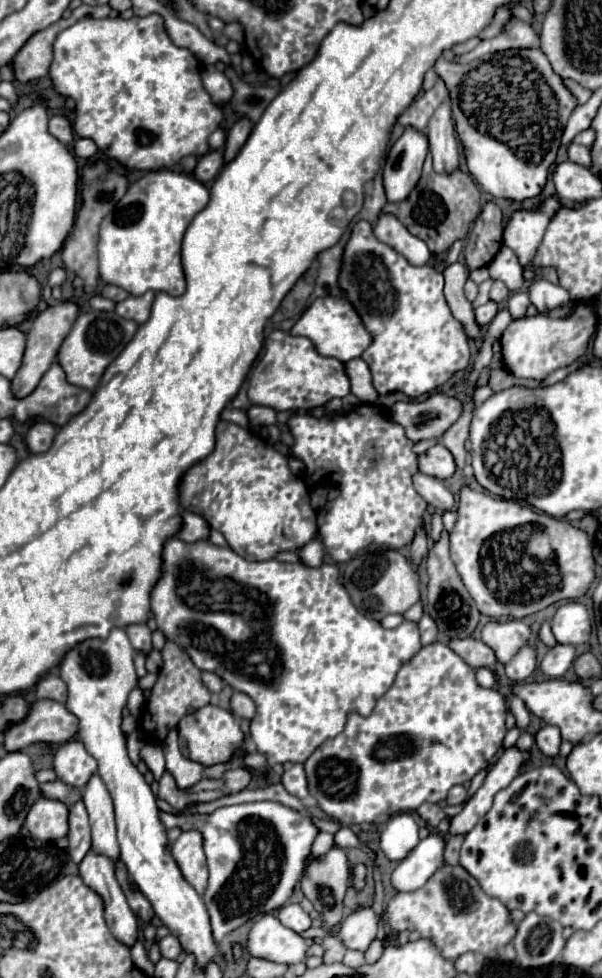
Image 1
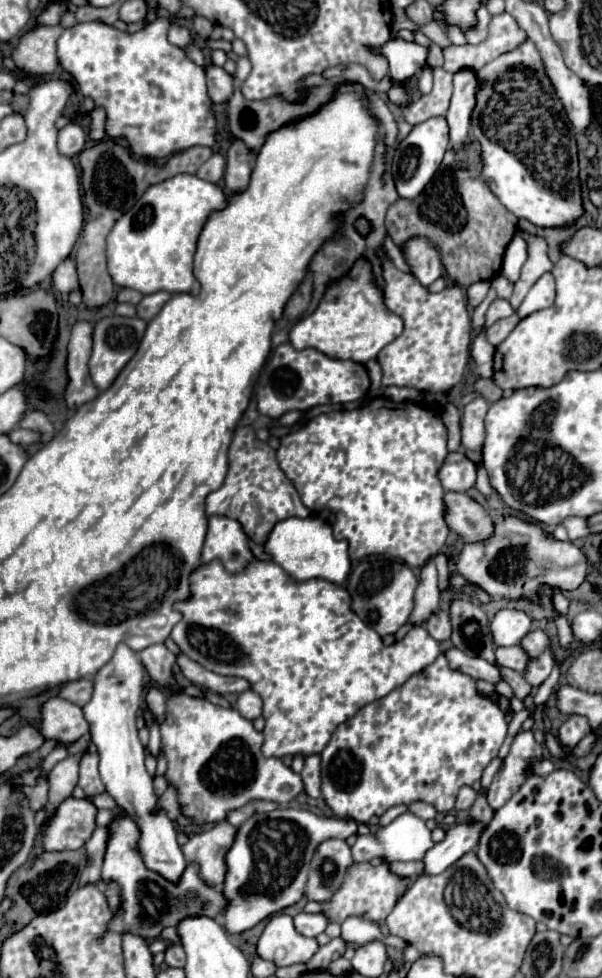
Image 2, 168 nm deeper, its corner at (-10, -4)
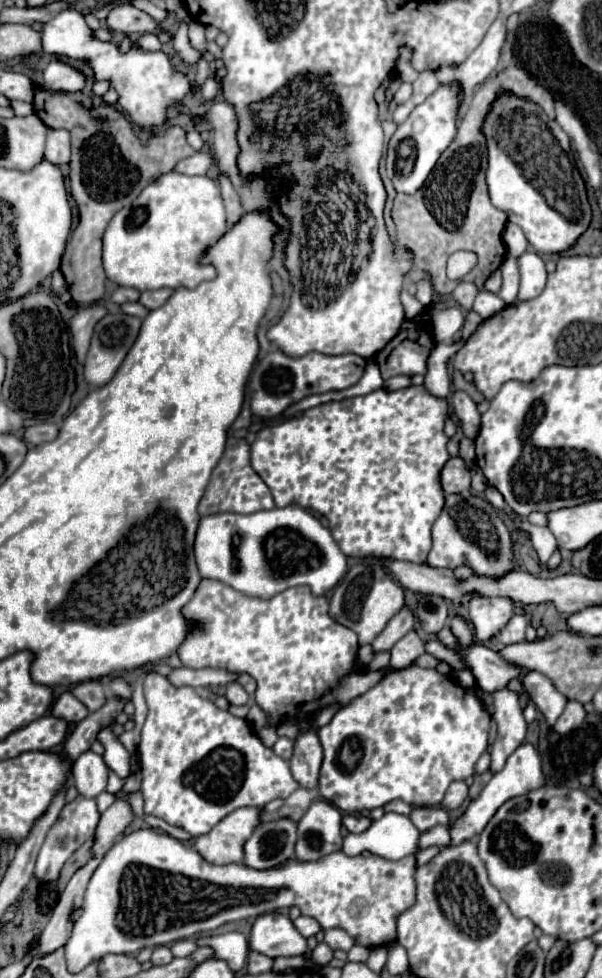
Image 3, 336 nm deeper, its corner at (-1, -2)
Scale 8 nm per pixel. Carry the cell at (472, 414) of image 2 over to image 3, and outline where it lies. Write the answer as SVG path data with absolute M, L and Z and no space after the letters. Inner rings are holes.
M455 391L453 411L461 421L461 433L469 439L475 439L479 433L479 417L481 417L477 411L477 403L465 391Z

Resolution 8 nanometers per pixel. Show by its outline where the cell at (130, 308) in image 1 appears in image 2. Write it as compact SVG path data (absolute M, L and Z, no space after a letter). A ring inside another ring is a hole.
M160 291L160 293L152 293L152 295L146 295L140 303L138 303L138 317L142 317L144 321L150 321L158 315L158 311L164 307L164 303L170 299L170 293L166 291Z

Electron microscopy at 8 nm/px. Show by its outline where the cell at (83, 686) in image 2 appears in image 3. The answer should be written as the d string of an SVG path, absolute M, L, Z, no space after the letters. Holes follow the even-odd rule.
M83 681L79 685L75 685L71 689L71 693L93 713L97 709L101 709L107 701L107 695L105 695L105 689L99 681Z

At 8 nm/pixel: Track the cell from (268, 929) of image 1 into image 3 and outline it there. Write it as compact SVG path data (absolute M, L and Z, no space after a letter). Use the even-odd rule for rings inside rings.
M283 913L259 915L249 937L249 947L271 959L295 957L307 953L307 939L293 927Z

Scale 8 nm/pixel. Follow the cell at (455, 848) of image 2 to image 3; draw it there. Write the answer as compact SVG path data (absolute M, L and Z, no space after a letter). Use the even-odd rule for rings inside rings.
M523 743L521 747L515 749L515 753L507 759L505 767L493 775L493 779L485 785L485 789L481 791L481 795L471 801L471 805L465 809L465 813L453 821L449 825L449 835L451 835L451 845L461 845L463 841L469 841L469 839L475 839L483 829L485 825L489 823L489 819L495 815L495 811L499 809L499 805L503 805L507 799L511 797L517 797L517 795L523 795L523 793L529 793L531 789L539 789L543 787L547 781L547 777L543 775L543 769L541 769L541 759L539 759L539 753L535 751L533 745L529 743Z

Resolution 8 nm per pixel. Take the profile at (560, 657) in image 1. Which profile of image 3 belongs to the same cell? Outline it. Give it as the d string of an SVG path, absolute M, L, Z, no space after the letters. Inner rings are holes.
M447 625L437 633L437 639L439 639L441 643L445 643L447 647L451 647L451 649L455 649L457 653L463 655L465 665L467 665L467 667L471 669L471 673L475 675L479 687L481 687L483 691L487 691L487 693L495 693L495 691L507 687L507 683L509 683L511 679L517 679L517 677L523 675L523 669L519 669L519 667L513 665L513 663L503 661L503 659L499 657L499 653L491 651L491 649L485 647L485 645L475 643L475 645L471 645L469 649L467 649L467 647L461 647L461 645L455 641L455 637L451 635L451 631L449 631Z

